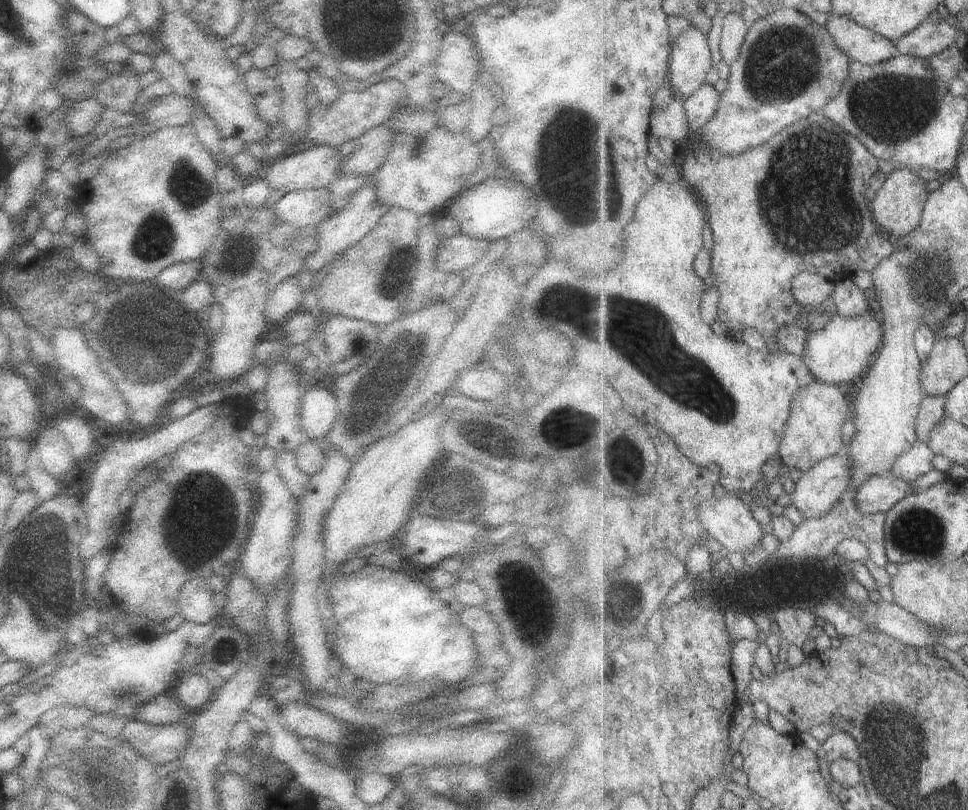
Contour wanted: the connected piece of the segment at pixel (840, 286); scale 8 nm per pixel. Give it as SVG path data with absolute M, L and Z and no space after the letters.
M852 279L839 281L832 294L836 310L843 317L857 317L875 310L871 301L867 300L867 294Z

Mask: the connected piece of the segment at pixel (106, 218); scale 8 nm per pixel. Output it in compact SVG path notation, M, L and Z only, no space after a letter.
M188 123L187 125L174 125L164 127L158 130L151 130L145 138L137 140L132 144L119 148L115 151L110 151L105 157L105 160L99 166L97 174L93 178L83 180L81 186L77 186L75 194L79 198L83 198L85 202L75 209L81 214L85 220L87 229L85 230L84 240L93 248L93 251L99 256L100 268L99 271L111 280L146 283L154 282L155 278L169 266L178 263L187 263L200 260L203 254L213 244L214 239L220 232L220 199L221 194L216 182L215 172L217 169L216 162L206 147L198 140L197 136L197 123Z

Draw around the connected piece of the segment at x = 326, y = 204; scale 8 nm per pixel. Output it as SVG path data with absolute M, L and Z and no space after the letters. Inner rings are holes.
M327 187L294 189L283 194L274 210L279 221L296 227L317 226L330 212L331 198Z

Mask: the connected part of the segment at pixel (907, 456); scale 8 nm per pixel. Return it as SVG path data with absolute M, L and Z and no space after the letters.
M917 441L914 447L902 456L899 456L892 472L899 479L912 483L933 469L933 466L931 466L933 455L935 454L926 443Z

